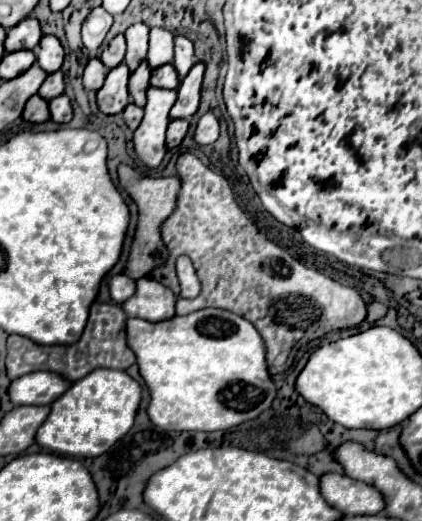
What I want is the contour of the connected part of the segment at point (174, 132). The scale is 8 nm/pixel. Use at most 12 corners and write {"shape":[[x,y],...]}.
{"shape":[[187,119],[171,121],[167,147],[179,147],[189,131]]}

